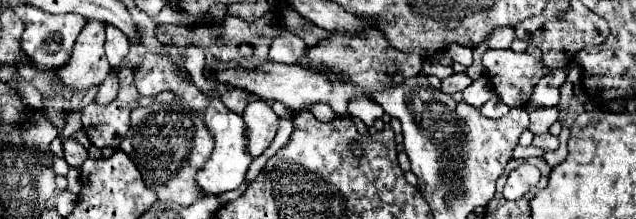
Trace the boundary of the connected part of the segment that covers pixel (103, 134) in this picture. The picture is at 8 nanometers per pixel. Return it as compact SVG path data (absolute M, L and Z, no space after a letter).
M121 66L119 68L119 84L121 84L121 90L119 90L119 96L107 104L107 106L97 106L95 102L91 102L85 110L83 110L83 130L85 134L89 136L89 140L93 142L93 146L97 148L119 148L123 136L127 134L129 130L129 114L135 106L149 106L153 102L173 102L175 100L175 94L173 92L161 92L157 94L155 98L145 98L137 92L137 88L133 86L133 74L135 74L135 68L137 66Z

